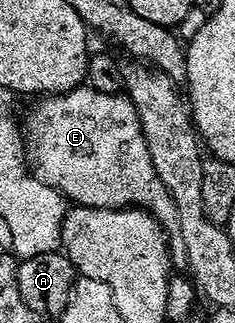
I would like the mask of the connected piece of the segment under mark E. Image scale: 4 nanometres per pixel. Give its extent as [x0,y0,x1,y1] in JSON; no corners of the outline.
[23,83,185,266]

